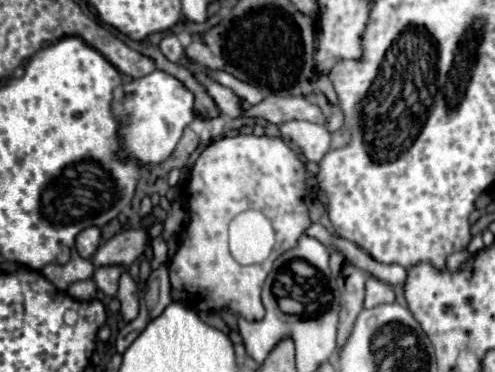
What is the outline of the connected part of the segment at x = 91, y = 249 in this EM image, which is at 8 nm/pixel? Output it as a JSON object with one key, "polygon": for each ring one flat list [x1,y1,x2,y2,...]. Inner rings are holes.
{"polygon":[[84,229,76,237,76,249,84,259,92,259,98,245,100,245,100,229]]}

